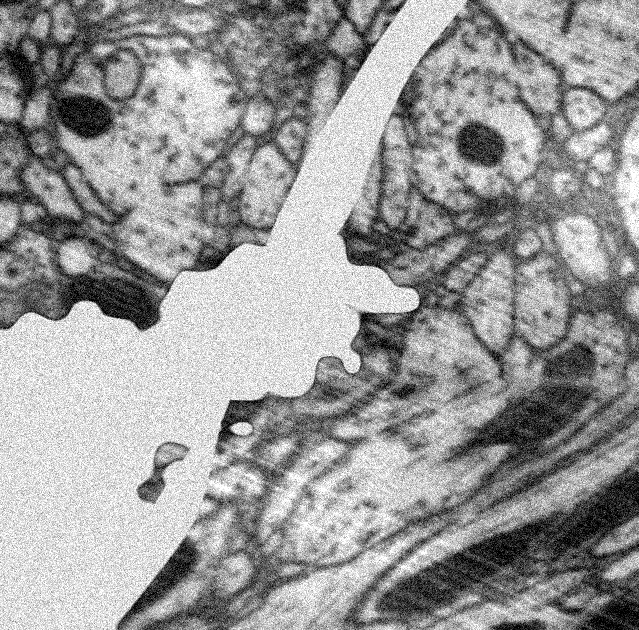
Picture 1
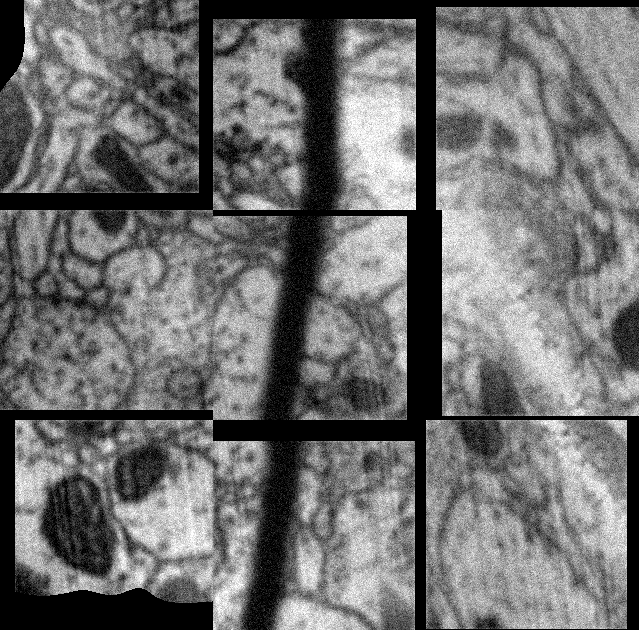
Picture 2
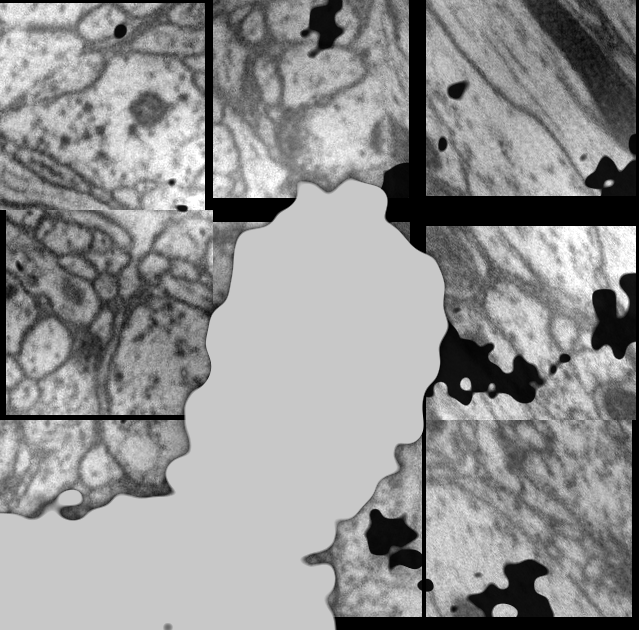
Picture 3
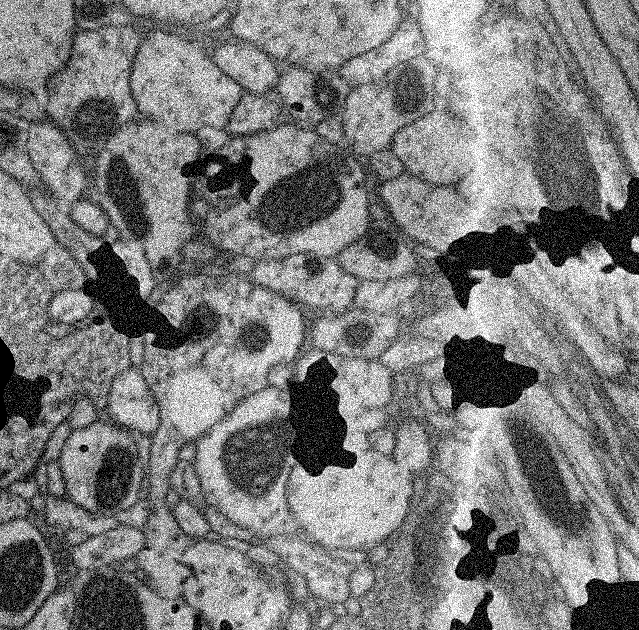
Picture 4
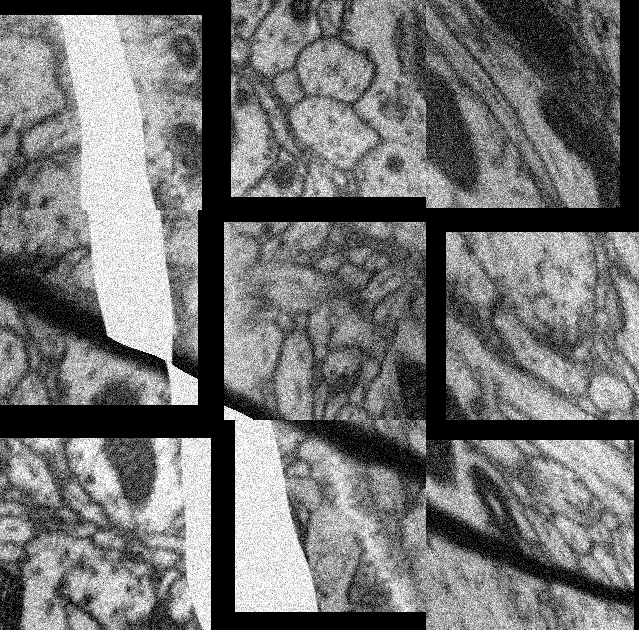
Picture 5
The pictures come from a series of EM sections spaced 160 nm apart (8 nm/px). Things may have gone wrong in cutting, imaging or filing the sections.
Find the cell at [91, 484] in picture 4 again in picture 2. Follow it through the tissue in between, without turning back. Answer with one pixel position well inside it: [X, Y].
[102, 223]

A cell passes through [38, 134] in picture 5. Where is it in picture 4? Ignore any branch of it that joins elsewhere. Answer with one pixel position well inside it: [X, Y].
[252, 113]

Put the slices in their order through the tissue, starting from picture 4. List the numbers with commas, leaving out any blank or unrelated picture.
4, 5, 1, 3, 2

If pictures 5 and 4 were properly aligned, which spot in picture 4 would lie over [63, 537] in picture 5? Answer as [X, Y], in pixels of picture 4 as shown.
[181, 546]

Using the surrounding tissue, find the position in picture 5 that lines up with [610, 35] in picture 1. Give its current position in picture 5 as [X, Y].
[5, 60]

